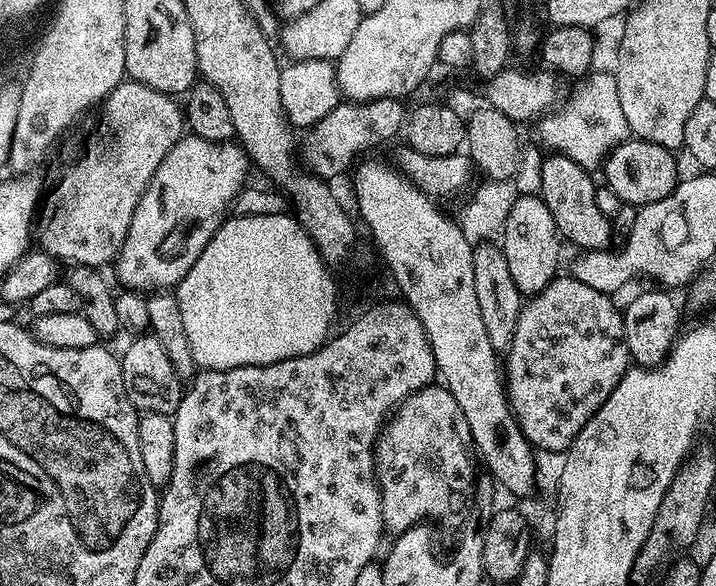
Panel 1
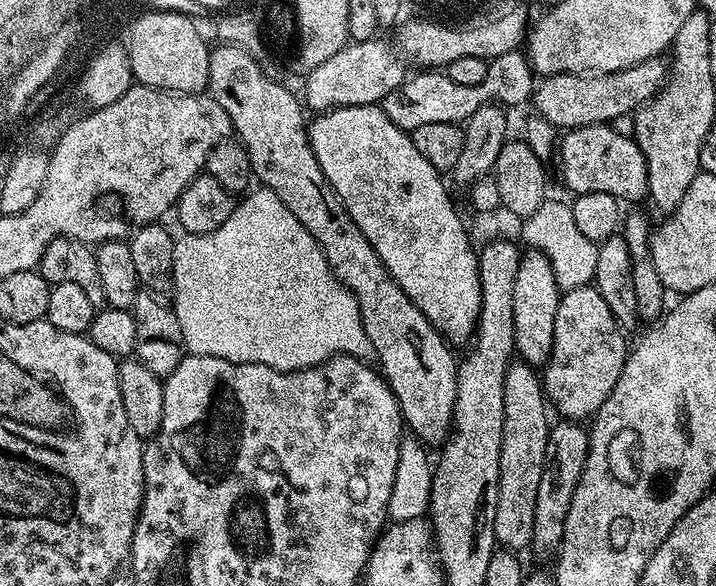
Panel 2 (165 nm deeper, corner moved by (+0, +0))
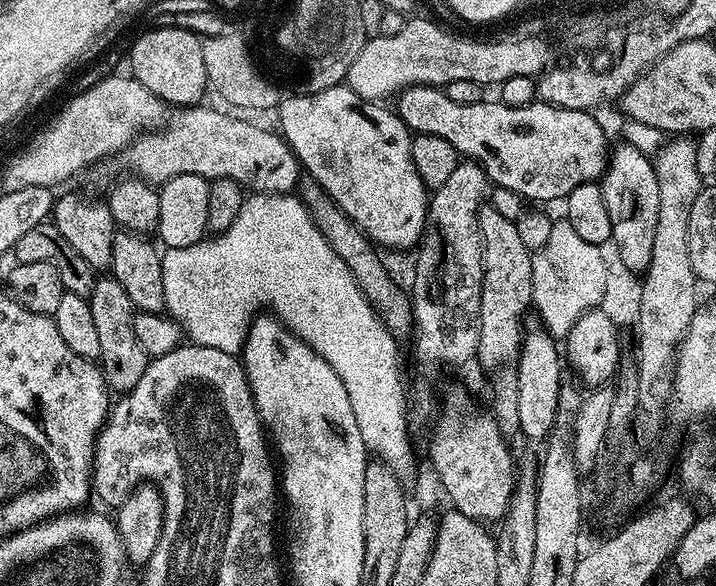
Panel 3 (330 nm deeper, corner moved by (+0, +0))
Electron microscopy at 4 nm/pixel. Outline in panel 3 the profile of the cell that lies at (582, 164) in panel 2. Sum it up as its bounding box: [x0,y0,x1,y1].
[394,84,610,201]

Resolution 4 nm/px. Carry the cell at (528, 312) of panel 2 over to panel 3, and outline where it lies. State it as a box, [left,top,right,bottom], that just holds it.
[514,314,562,441]

